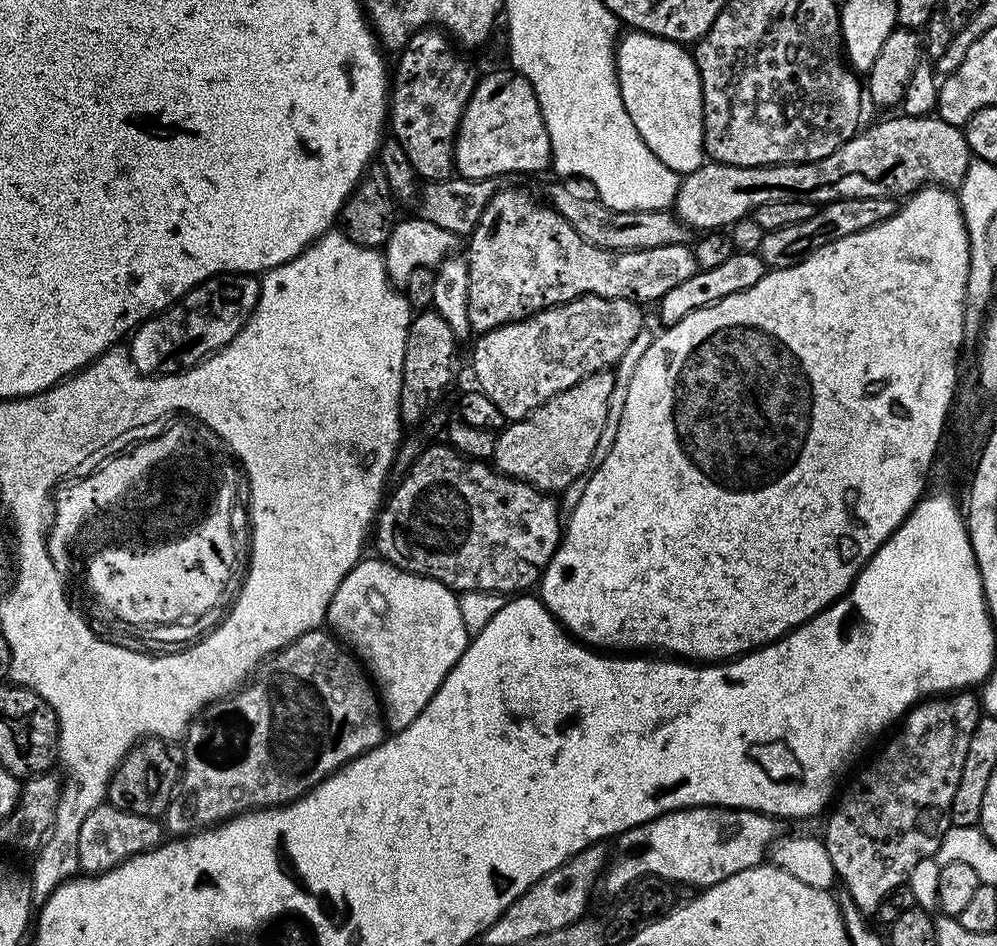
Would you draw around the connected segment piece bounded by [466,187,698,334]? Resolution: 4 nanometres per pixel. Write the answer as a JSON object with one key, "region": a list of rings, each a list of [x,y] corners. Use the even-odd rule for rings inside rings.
{"region":[[[501,187],[494,198],[490,198],[486,210],[482,210],[482,218],[478,218],[472,235],[467,237],[470,294],[466,302],[466,314],[470,316],[473,333],[483,334],[503,324],[525,320],[543,308],[553,308],[556,304],[577,300],[579,296],[601,296],[607,300],[626,298],[641,306],[648,306],[651,300],[652,303],[658,302],[666,290],[674,290],[674,286],[686,282],[686,278],[698,271],[692,248],[688,244],[658,246],[654,250],[611,252],[586,242],[561,212],[544,204],[539,204],[530,193],[520,188]]]}

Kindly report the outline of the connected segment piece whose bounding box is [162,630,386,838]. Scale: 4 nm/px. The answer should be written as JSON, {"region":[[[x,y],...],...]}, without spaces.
{"region":[[[317,630],[302,634],[294,642],[290,642],[286,647],[272,653],[267,660],[257,667],[247,683],[237,688],[232,695],[225,696],[222,700],[213,700],[204,711],[198,713],[192,719],[187,732],[182,737],[182,747],[184,749],[182,779],[178,785],[178,791],[173,795],[172,803],[168,805],[168,811],[162,817],[163,827],[167,831],[169,828],[173,837],[187,838],[193,832],[211,828],[225,820],[231,820],[233,816],[238,816],[241,812],[250,812],[258,808],[275,808],[293,800],[298,800],[312,788],[318,787],[337,768],[342,768],[348,761],[366,754],[385,738],[386,725],[380,697],[369,673],[362,667],[359,659],[331,631]]]}

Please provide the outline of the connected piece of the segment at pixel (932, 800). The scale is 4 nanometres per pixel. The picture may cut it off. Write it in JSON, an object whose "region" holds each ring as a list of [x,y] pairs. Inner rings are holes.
{"region":[[[972,690],[941,694],[920,701],[902,717],[898,727],[887,737],[888,745],[857,774],[856,781],[845,790],[844,797],[841,800],[839,797],[827,813],[828,825],[822,831],[824,845],[830,854],[830,862],[834,862],[843,891],[850,894],[861,912],[879,913],[888,893],[907,881],[914,866],[935,857],[946,830],[952,827],[950,802],[954,802],[954,790],[958,790],[962,765],[966,763],[966,750],[981,715],[981,701]]]}

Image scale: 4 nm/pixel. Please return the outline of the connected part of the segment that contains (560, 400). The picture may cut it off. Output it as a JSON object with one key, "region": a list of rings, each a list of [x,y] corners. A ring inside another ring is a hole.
{"region":[[[615,371],[595,372],[570,390],[559,392],[524,419],[511,421],[496,437],[491,459],[496,471],[514,480],[525,480],[549,494],[560,494],[576,479],[579,481],[589,471],[594,446],[602,438],[602,426],[606,426],[608,403],[615,385]]]}

